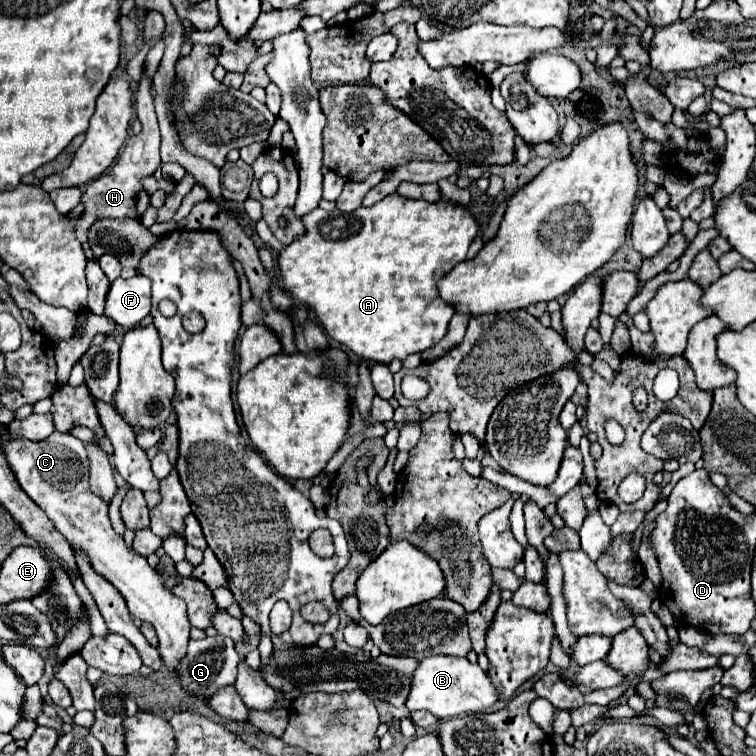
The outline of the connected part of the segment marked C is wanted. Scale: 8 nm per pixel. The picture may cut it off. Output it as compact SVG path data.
M53 432L47 440L41 440L41 442L31 442L31 440L13 440L11 436L5 438L5 456L23 488L23 492L39 506L47 512L47 516L55 522L57 530L69 540L69 544L75 548L75 550L83 550L89 558L91 558L91 564L93 568L103 576L107 578L125 598L127 602L127 608L129 612L143 620L143 622L151 622L157 636L159 636L159 652L161 652L161 658L165 662L165 666L169 670L175 670L175 666L179 664L179 658L185 656L185 650L187 650L187 644L189 644L189 630L191 630L191 624L189 624L189 618L187 618L187 610L185 610L185 604L181 598L177 598L173 592L165 590L163 586L163 578L149 566L149 562L145 558L141 558L137 552L129 550L123 542L121 536L117 536L117 532L113 530L111 522L109 522L109 508L107 504L95 496L91 490L89 490L89 460L87 460L87 452L85 452L85 444L75 438L73 434L61 434L61 432Z

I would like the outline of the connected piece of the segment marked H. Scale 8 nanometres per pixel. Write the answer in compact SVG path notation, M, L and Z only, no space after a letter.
M145 76L141 78L139 90L135 94L135 110L137 110L137 116L143 124L143 132L139 136L133 136L127 140L119 160L109 170L109 176L95 178L83 190L81 204L85 206L85 210L75 226L77 226L77 240L81 242L87 260L95 260L95 254L91 252L89 238L87 238L87 232L89 232L91 224L95 224L95 220L101 220L101 218L137 218L139 220L141 214L149 208L149 192L143 188L143 178L153 176L157 172L157 168L161 166L161 158L159 158L159 142L161 140L159 140L155 104L153 104L153 98L149 92L149 82Z

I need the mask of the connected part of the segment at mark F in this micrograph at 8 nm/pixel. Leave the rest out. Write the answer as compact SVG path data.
M137 274L129 280L117 278L105 302L105 316L131 330L151 312L151 280Z

